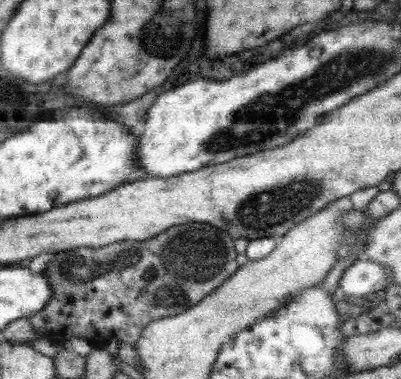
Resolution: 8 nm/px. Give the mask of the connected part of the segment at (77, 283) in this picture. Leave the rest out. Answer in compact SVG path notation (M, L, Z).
M193 222L173 225L145 241L124 240L101 248L58 252L45 269L45 273L49 273L48 279L53 281L53 289L57 289L57 297L54 295L47 307L29 316L29 325L37 337L52 338L60 344L67 343L71 337L83 337L95 349L111 339L135 347L141 331L149 323L179 315L218 289L239 268L237 256L234 240L229 234L211 224Z

